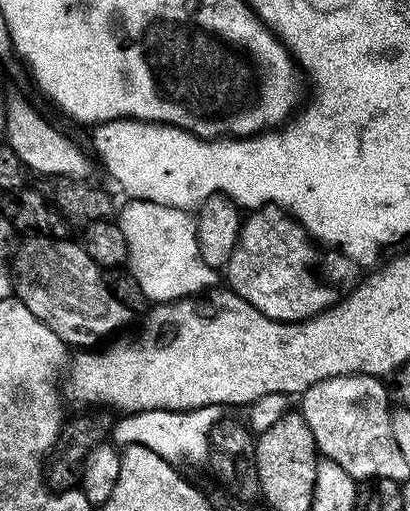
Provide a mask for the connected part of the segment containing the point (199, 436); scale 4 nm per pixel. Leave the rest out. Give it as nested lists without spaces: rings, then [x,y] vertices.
[[[217,406],[200,407],[191,411],[151,410],[119,420],[111,431],[112,444],[119,449],[128,446],[151,449],[165,460],[180,463],[187,457],[193,463],[201,464],[209,456],[209,439],[212,430],[222,422],[222,410]]]

